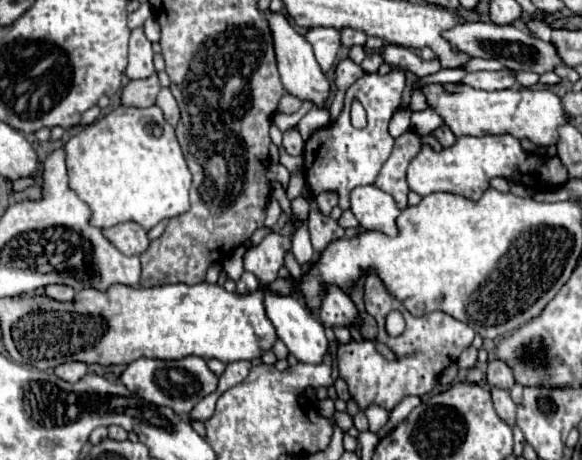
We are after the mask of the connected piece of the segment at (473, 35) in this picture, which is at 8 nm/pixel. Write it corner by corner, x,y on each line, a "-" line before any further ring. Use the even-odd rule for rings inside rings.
467,23
457,25
447,33
447,41
455,45
455,49
463,49
471,57
483,57
483,59
497,59
509,69
521,69
521,71
535,71
535,73
547,73
555,65
561,65
555,47
551,43
539,41
527,31
521,31
513,25
495,25
495,23

